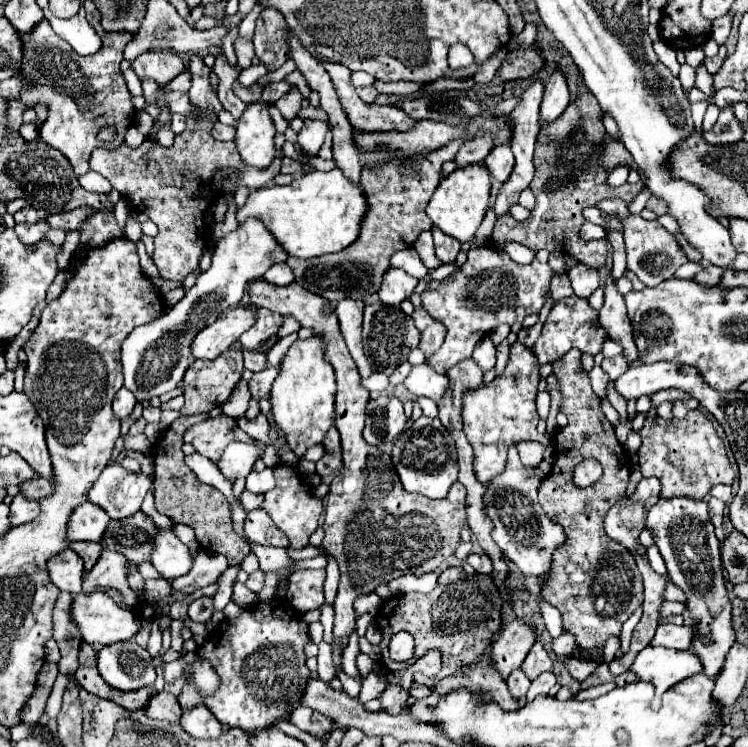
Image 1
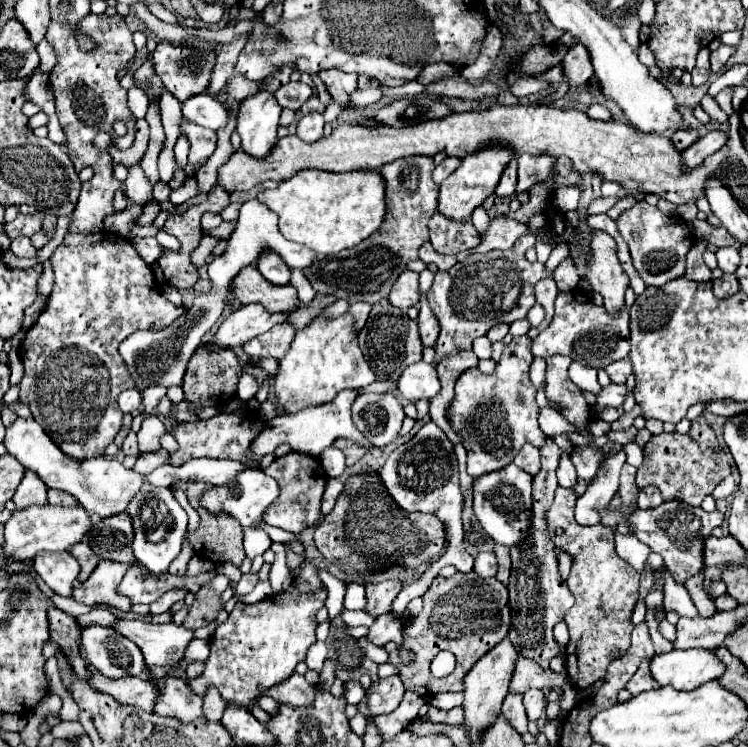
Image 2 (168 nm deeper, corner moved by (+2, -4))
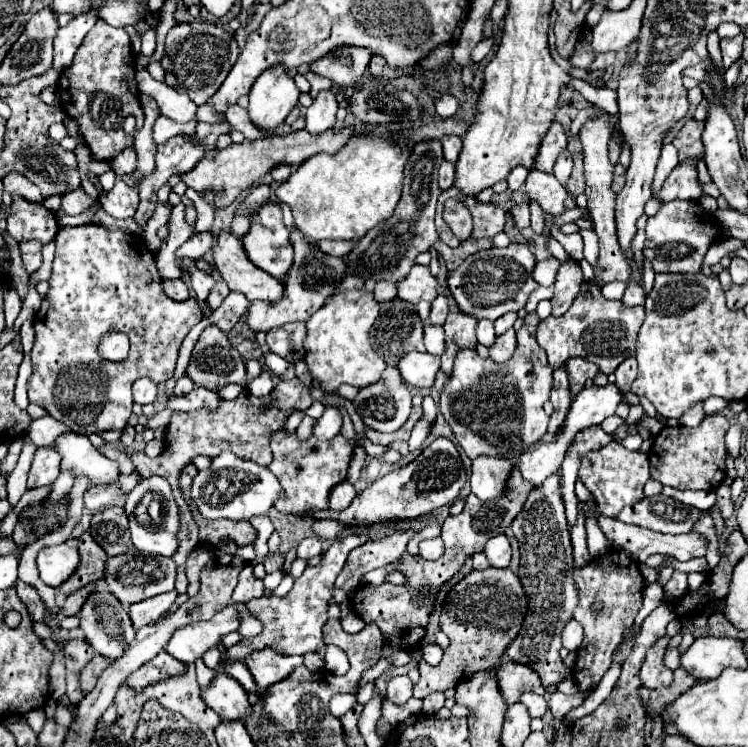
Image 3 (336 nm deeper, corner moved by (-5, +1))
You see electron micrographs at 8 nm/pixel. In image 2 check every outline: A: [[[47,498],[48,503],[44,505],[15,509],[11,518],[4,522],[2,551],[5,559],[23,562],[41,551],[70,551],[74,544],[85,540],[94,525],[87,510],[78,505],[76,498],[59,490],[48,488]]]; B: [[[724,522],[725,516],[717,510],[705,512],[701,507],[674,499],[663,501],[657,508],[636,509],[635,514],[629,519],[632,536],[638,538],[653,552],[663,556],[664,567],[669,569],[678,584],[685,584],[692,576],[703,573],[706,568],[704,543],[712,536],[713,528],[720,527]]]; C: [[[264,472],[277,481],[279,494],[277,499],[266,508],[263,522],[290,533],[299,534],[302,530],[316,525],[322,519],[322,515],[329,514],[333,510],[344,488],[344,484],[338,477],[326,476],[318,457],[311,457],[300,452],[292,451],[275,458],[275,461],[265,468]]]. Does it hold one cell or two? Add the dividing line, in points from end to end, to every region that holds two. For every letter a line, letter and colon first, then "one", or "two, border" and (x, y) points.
A: two, border (48, 503), (64, 506), (77, 505)
B: one
C: two, border (328, 477), (325, 481), (321, 497), (322, 514)

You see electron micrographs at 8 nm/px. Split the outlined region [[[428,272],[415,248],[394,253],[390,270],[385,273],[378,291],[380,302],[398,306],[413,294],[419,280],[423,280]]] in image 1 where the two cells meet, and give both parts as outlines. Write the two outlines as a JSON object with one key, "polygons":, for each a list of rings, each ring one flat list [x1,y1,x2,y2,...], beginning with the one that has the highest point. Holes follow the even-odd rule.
{"polygons":[[[413,247,394,253,390,259,390,267,405,270,409,276,419,280,423,280,429,272]],[[392,268,385,273,378,296,380,302,398,306,413,294,419,279,409,276,405,270]]]}

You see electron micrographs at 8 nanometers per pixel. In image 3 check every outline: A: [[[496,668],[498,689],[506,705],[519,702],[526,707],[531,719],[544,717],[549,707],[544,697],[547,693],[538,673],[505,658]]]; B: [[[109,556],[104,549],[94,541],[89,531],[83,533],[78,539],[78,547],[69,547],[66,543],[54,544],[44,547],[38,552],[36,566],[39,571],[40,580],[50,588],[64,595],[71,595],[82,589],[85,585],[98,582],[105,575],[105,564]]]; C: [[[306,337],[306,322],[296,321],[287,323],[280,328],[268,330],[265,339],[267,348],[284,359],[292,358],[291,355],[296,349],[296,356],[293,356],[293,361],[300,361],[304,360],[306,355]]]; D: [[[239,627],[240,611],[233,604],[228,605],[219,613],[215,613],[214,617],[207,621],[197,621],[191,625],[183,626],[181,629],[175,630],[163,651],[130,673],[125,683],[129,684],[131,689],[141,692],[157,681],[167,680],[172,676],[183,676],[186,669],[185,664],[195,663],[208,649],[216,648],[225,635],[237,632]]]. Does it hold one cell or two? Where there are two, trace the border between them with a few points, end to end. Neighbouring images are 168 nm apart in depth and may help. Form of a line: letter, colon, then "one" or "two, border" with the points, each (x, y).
A: two, border (543, 696), (532, 691), (525, 691), (519, 697), (519, 701)
B: two, border (77, 549), (79, 556), (77, 567), (55, 588)
C: one
D: two, border (164, 650), (174, 657), (184, 664)

